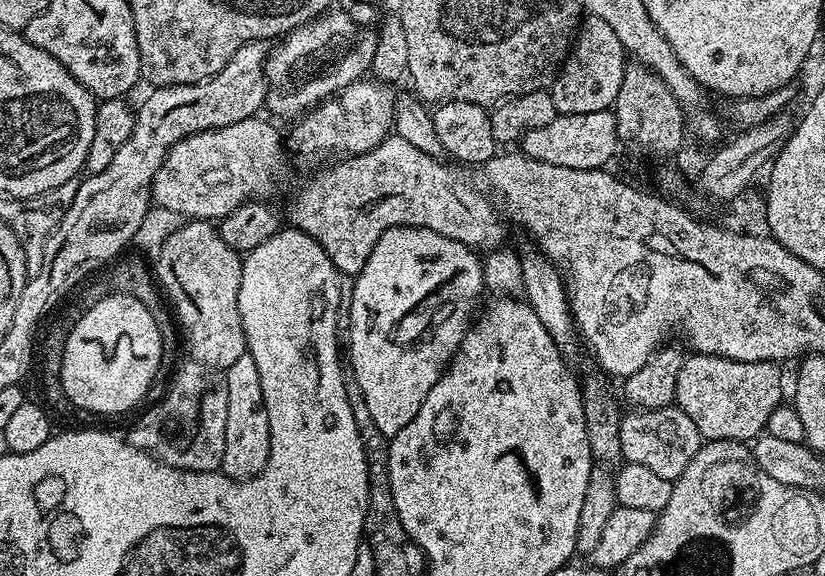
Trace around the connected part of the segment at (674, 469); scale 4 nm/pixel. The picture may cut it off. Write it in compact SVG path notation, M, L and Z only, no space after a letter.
M673 406L632 410L629 416L628 413L621 415L619 442L622 445L622 458L627 463L649 467L654 474L674 482L699 450L702 437L688 415L679 406Z

